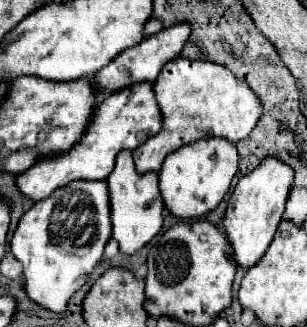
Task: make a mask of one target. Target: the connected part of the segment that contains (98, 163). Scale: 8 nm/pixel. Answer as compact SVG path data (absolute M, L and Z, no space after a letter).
M135 84L135 88L123 88L123 92L115 92L115 96L109 94L107 98L103 98L83 140L75 144L67 154L37 162L35 166L19 174L19 190L37 202L73 180L105 180L113 170L115 154L119 150L135 150L139 144L143 144L143 140L155 136L155 132L161 130L161 112L159 104L155 104L155 92L151 92L151 88L153 84Z

